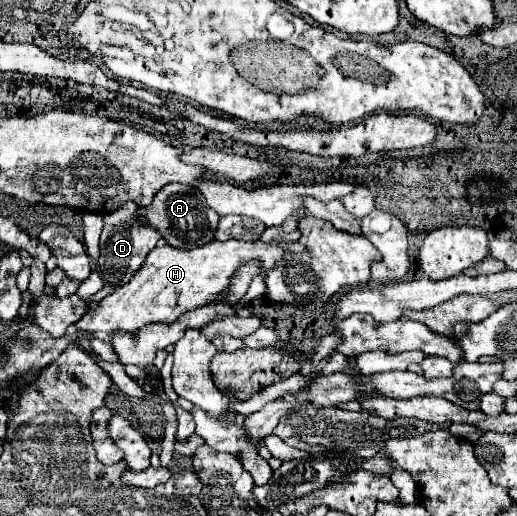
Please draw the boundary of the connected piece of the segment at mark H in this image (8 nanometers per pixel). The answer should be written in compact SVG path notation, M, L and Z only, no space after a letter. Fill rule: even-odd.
M213 240L209 242L209 246L199 246L195 250L177 250L169 244L159 244L127 284L119 286L111 296L103 298L95 312L87 312L81 318L81 328L87 330L93 338L101 338L105 344L113 346L111 336L115 334L135 336L147 324L169 326L169 322L175 322L181 314L217 300L217 296L223 290L227 290L231 274L243 260L251 258L261 260L261 276L265 276L275 266L275 262L283 258L285 252L301 252L301 250L303 246L299 242L265 244L261 240L257 242Z

